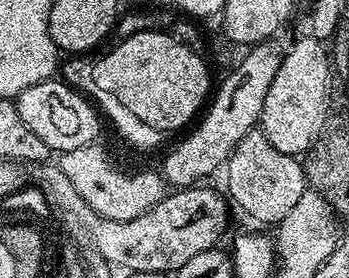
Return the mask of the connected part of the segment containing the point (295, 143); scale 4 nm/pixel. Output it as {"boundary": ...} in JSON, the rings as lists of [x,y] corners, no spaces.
{"boundary":[[[313,37],[298,39],[284,51],[272,85],[264,99],[260,130],[280,153],[305,156],[323,128],[328,113],[332,83],[332,59],[321,42]]]}

